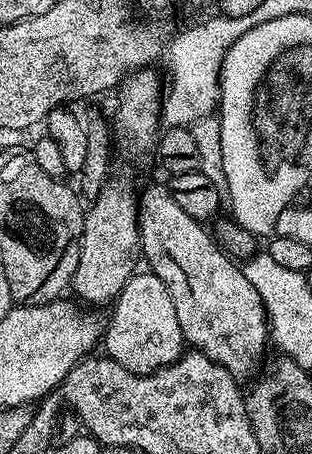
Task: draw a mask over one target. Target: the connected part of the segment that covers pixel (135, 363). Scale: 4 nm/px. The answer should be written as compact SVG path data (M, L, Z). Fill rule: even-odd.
M132 274L110 310L111 319L106 319L101 346L107 349L104 350L106 357L129 368L129 372L152 374L173 364L185 352L181 324L177 324L177 308L173 308L173 296L169 296L169 288L165 288L155 274Z

